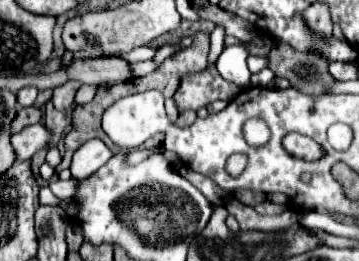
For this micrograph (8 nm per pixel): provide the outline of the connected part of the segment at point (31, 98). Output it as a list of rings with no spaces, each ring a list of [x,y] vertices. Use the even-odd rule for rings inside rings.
[[[34,86],[22,88],[18,92],[18,102],[20,102],[20,106],[32,106],[36,102],[36,96],[38,96],[38,88],[34,88]]]

